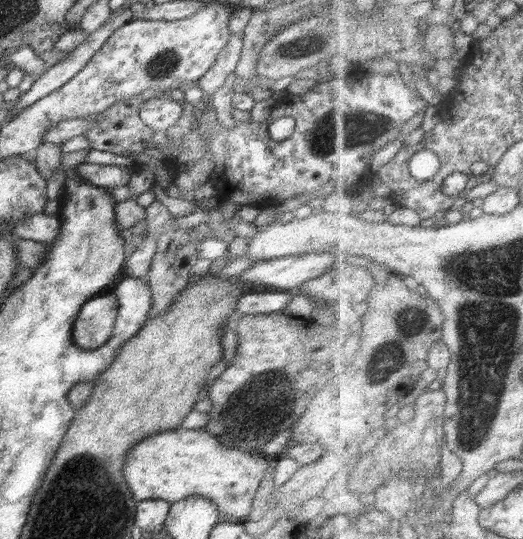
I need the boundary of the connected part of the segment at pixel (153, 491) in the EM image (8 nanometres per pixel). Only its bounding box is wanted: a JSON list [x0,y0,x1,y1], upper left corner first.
[124,428,268,521]

